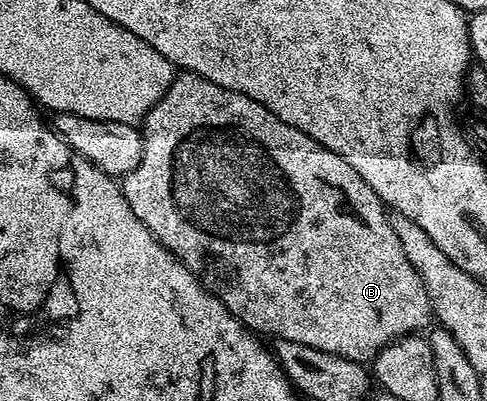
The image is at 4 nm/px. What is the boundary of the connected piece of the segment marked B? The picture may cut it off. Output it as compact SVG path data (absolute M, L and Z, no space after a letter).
M196 71L175 74L164 97L160 97L160 101L152 105L145 119L141 120L140 130L140 165L136 165L136 169L132 169L127 175L121 176L120 186L124 197L136 217L140 217L149 231L169 251L173 251L192 274L202 280L203 287L211 291L242 322L242 326L263 336L274 335L275 340L300 341L304 345L312 345L312 349L320 349L365 364L373 360L389 343L396 342L403 335L421 332L421 327L431 321L430 297L425 283L405 256L400 238L390 224L386 204L374 192L372 185L368 185L368 181L364 181L364 177L360 177L360 173L356 173L356 169L352 169L352 165L344 161L344 157L332 153L332 149L320 145L315 139L308 137L308 133L280 121L280 117L273 115L252 97L239 91L224 89Z

